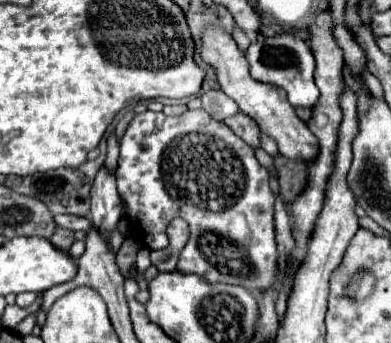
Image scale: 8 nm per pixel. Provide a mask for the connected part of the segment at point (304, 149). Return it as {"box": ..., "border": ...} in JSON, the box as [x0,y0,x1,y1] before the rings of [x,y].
{"box":[200,28,318,162],"border":[[[210,28],[204,36],[204,46],[202,46],[200,54],[202,54],[204,62],[208,62],[210,66],[216,68],[218,84],[220,84],[222,92],[226,96],[230,96],[238,104],[238,108],[260,126],[260,130],[266,136],[274,138],[274,142],[278,144],[278,152],[284,158],[312,162],[318,156],[318,138],[296,116],[290,102],[286,102],[286,94],[282,94],[282,90],[278,90],[276,86],[266,86],[262,82],[254,82],[250,78],[248,60],[238,50],[238,46],[230,34],[226,34],[222,28]]]}

